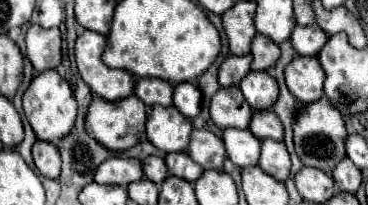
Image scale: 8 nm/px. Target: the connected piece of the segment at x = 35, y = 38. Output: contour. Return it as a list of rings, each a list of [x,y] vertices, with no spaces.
[[[30,25],[26,33],[26,57],[30,59],[32,67],[36,71],[56,69],[62,61],[62,49],[60,49],[60,31],[44,29],[40,25]]]

